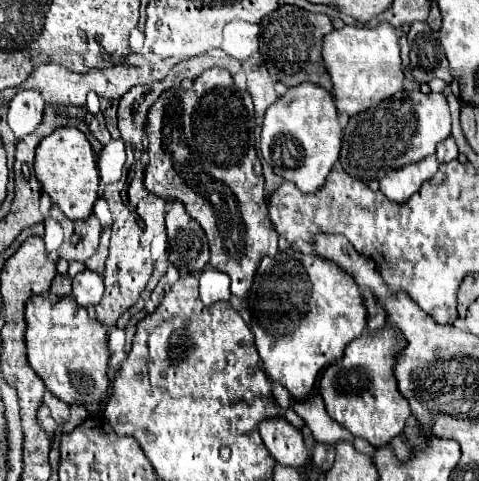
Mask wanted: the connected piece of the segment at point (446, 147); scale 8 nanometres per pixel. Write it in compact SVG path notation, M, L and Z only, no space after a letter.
M447 136L439 146L437 146L437 160L439 162L449 162L453 158L457 158L459 150L457 150L457 144L453 140L453 136Z

